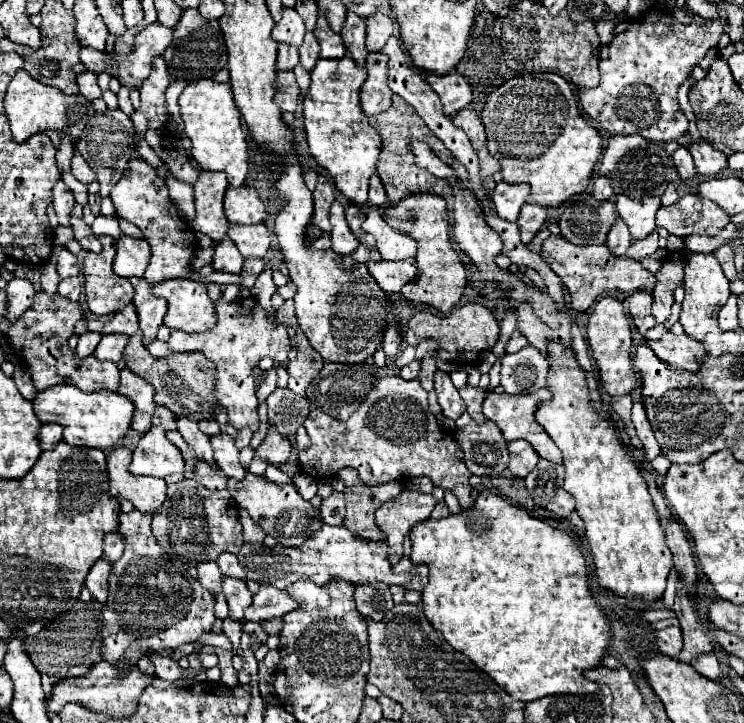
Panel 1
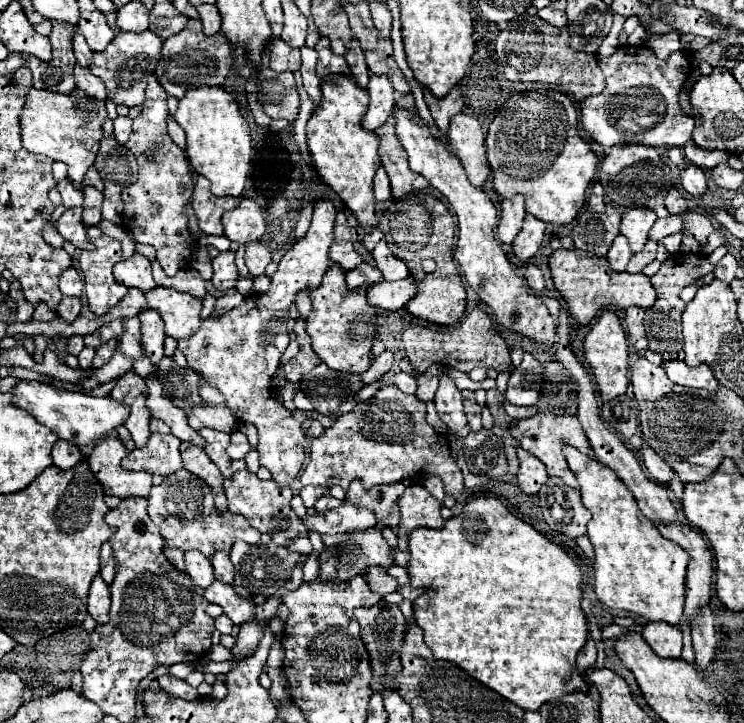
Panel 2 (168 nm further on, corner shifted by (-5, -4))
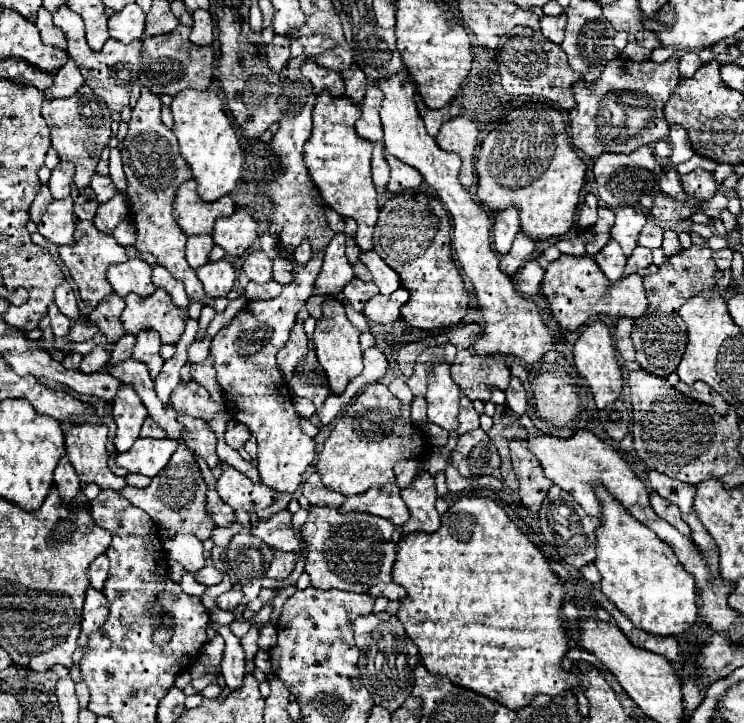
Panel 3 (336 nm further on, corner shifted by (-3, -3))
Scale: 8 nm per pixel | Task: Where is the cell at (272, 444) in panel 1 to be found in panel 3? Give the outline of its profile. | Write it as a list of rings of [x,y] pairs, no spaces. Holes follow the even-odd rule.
[[[323,252],[313,254],[311,260],[307,264],[297,264],[295,262],[295,280],[291,284],[283,286],[281,296],[273,298],[273,300],[259,300],[259,302],[247,302],[247,306],[231,320],[231,324],[223,330],[217,332],[217,336],[211,342],[211,352],[213,352],[213,360],[215,360],[215,370],[217,370],[217,382],[223,388],[223,396],[225,396],[225,404],[227,404],[227,412],[231,414],[233,420],[245,424],[257,438],[257,450],[259,450],[259,474],[263,484],[271,486],[277,492],[295,492],[299,488],[299,484],[303,482],[303,474],[309,470],[309,466],[315,460],[315,442],[313,438],[305,436],[299,428],[299,416],[293,410],[293,394],[289,392],[289,388],[285,388],[285,380],[279,374],[279,368],[275,364],[275,354],[279,352],[279,348],[283,348],[283,344],[289,338],[289,332],[297,320],[297,312],[299,308],[305,304],[305,300],[309,296],[313,296],[315,290],[315,278],[321,270],[321,262],[323,262]]]

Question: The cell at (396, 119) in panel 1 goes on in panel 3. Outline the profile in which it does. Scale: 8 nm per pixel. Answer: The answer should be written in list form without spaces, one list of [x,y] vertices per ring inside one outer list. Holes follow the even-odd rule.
[[[387,156],[387,162],[391,166],[391,178],[387,182],[387,190],[389,192],[399,194],[403,190],[417,190],[419,188],[423,178],[421,178],[421,174],[415,168],[399,162],[395,156]]]

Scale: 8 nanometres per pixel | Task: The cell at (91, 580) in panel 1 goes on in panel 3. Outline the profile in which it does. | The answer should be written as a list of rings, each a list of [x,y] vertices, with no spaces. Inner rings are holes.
[[[89,588],[87,596],[85,596],[85,604],[83,604],[81,632],[91,634],[91,632],[99,630],[99,626],[103,626],[103,622],[107,620],[107,614],[109,614],[107,598],[99,590]]]

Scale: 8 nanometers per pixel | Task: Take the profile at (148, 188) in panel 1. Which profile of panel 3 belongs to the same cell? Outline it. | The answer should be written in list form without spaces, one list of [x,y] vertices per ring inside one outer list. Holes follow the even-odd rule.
[[[141,88],[141,98],[133,108],[127,136],[121,150],[123,170],[129,184],[129,210],[133,224],[137,228],[137,250],[151,252],[161,266],[165,266],[177,280],[185,284],[187,298],[205,300],[205,290],[195,274],[195,270],[185,260],[187,236],[173,220],[173,198],[177,188],[191,178],[191,170],[179,154],[177,138],[161,122],[161,100],[147,88]]]

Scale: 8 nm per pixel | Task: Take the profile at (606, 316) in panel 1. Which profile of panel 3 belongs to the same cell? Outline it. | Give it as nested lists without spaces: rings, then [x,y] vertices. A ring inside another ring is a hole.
[[[593,320],[585,328],[585,332],[579,336],[579,340],[575,342],[575,348],[573,348],[573,360],[575,360],[575,368],[579,370],[579,374],[587,380],[599,410],[603,410],[607,404],[613,404],[619,398],[621,386],[623,386],[621,368],[615,358],[615,346],[613,346],[611,332],[601,320]]]

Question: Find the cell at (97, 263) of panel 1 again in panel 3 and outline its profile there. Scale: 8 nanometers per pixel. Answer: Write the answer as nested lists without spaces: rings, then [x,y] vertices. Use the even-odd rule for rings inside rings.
[[[79,222],[75,226],[75,244],[73,246],[59,246],[57,252],[59,252],[59,258],[63,260],[63,264],[69,268],[71,278],[75,280],[81,300],[85,304],[89,304],[91,308],[95,308],[103,298],[113,294],[111,284],[105,278],[109,264],[119,264],[119,262],[129,260],[125,254],[125,248],[121,244],[117,244],[117,240],[113,236],[99,232],[93,222]]]

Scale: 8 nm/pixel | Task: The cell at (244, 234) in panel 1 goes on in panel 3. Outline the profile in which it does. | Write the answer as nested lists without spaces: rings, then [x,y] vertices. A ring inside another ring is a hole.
[[[255,250],[245,258],[243,272],[251,282],[265,284],[271,280],[271,260],[263,250]]]

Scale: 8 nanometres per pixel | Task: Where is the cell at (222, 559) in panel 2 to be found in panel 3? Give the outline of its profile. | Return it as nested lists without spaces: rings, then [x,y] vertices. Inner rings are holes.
[[[205,566],[203,570],[197,570],[195,572],[195,580],[199,582],[199,584],[205,584],[205,586],[213,586],[213,584],[219,584],[221,582],[221,572],[215,568],[215,566]]]

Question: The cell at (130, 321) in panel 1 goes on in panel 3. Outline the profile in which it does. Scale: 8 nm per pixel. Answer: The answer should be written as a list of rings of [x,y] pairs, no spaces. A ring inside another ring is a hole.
[[[73,324],[71,326],[71,332],[67,336],[69,342],[85,342],[89,338],[93,338],[95,334],[99,332],[99,328],[93,324],[93,326],[85,326],[85,324]]]

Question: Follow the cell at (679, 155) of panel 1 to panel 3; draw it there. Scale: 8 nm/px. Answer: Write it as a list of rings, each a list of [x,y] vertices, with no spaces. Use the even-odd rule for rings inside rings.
[[[697,168],[689,174],[683,174],[681,184],[683,184],[683,190],[697,200],[711,200],[717,194],[717,184],[715,184],[713,176],[701,168]]]

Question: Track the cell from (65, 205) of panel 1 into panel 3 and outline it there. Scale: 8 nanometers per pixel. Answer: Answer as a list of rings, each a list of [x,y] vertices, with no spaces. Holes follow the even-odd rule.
[[[59,162],[53,170],[51,170],[51,178],[49,178],[49,190],[53,194],[53,198],[61,200],[61,198],[69,198],[69,190],[71,190],[71,182],[73,182],[73,166],[69,162]]]

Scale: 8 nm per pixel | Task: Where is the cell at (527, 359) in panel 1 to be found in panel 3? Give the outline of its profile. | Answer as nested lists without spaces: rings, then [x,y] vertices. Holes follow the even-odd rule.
[[[511,378],[511,384],[507,388],[507,406],[517,414],[517,416],[523,416],[525,414],[525,408],[527,408],[527,398],[525,398],[525,388],[521,384],[519,378]]]

